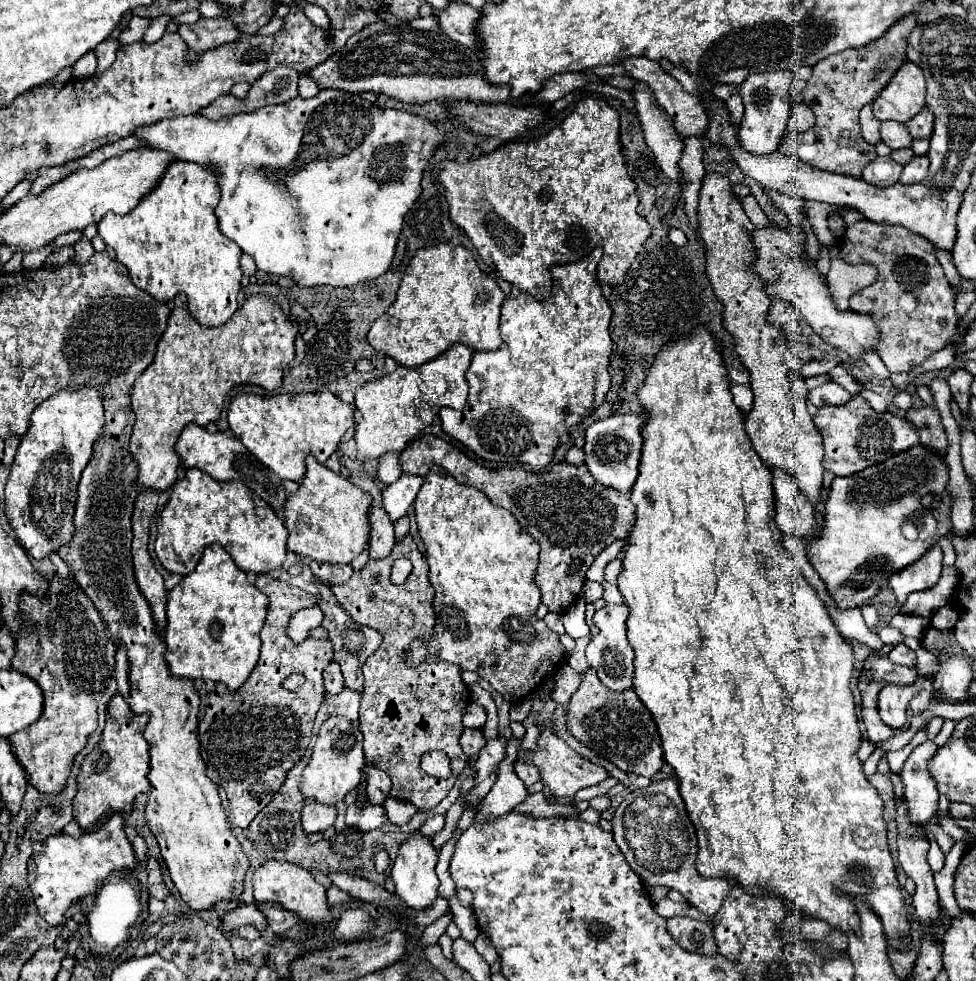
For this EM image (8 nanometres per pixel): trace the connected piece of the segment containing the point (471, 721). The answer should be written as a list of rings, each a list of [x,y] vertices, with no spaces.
[[[469,702],[465,714],[463,714],[463,724],[467,724],[469,728],[483,728],[487,720],[487,712],[483,706],[475,704],[475,702]]]

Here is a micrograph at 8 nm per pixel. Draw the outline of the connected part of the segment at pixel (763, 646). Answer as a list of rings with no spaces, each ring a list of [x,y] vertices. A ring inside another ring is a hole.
[[[695,326],[691,336],[677,336],[675,340],[671,340],[671,344],[663,344],[655,360],[651,362],[651,368],[647,368],[647,380],[639,388],[639,400],[649,418],[643,426],[639,478],[631,488],[631,502],[637,506],[637,522],[627,536],[623,568],[617,576],[619,592],[629,606],[627,640],[635,652],[633,690],[653,714],[661,734],[663,758],[667,764],[673,766],[677,774],[679,792],[685,800],[689,818],[695,824],[699,838],[697,870],[701,872],[701,876],[735,878],[747,892],[755,896],[769,892],[771,896],[783,898],[795,910],[803,910],[805,914],[821,918],[833,928],[841,928],[845,932],[849,932],[851,928],[857,930],[859,926],[855,908],[853,904],[849,904],[851,898],[859,896],[861,900],[871,904],[873,912],[881,918],[885,934],[891,940],[889,944],[893,948],[903,948],[897,938],[899,934],[909,934],[909,922],[895,874],[895,864],[887,848],[883,800],[863,774],[863,764],[857,756],[863,740],[857,704],[849,686],[853,678],[853,650],[851,644],[837,632],[825,604],[817,598],[813,586],[805,580],[801,568],[797,566],[797,562],[793,562],[783,546],[783,534],[775,524],[771,468],[751,448],[751,440],[747,440],[747,432],[743,428],[743,420],[747,414],[733,404],[729,384],[731,382],[727,366],[721,358],[717,340],[707,332],[705,326]],[[835,888],[843,888],[843,892],[849,896],[839,898],[835,894]]]

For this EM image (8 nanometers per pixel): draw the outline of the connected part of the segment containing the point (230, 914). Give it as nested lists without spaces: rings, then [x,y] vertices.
[[[251,904],[251,906],[237,906],[233,910],[227,910],[223,914],[223,920],[221,920],[221,930],[229,932],[229,930],[235,930],[235,928],[241,928],[241,926],[247,926],[247,924],[253,924],[259,930],[267,928],[265,918],[257,910],[255,904]]]

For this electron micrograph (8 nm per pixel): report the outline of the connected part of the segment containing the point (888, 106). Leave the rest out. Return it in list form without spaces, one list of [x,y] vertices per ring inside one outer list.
[[[909,60],[901,64],[889,84],[871,104],[877,120],[907,122],[925,106],[925,76],[917,64]]]

